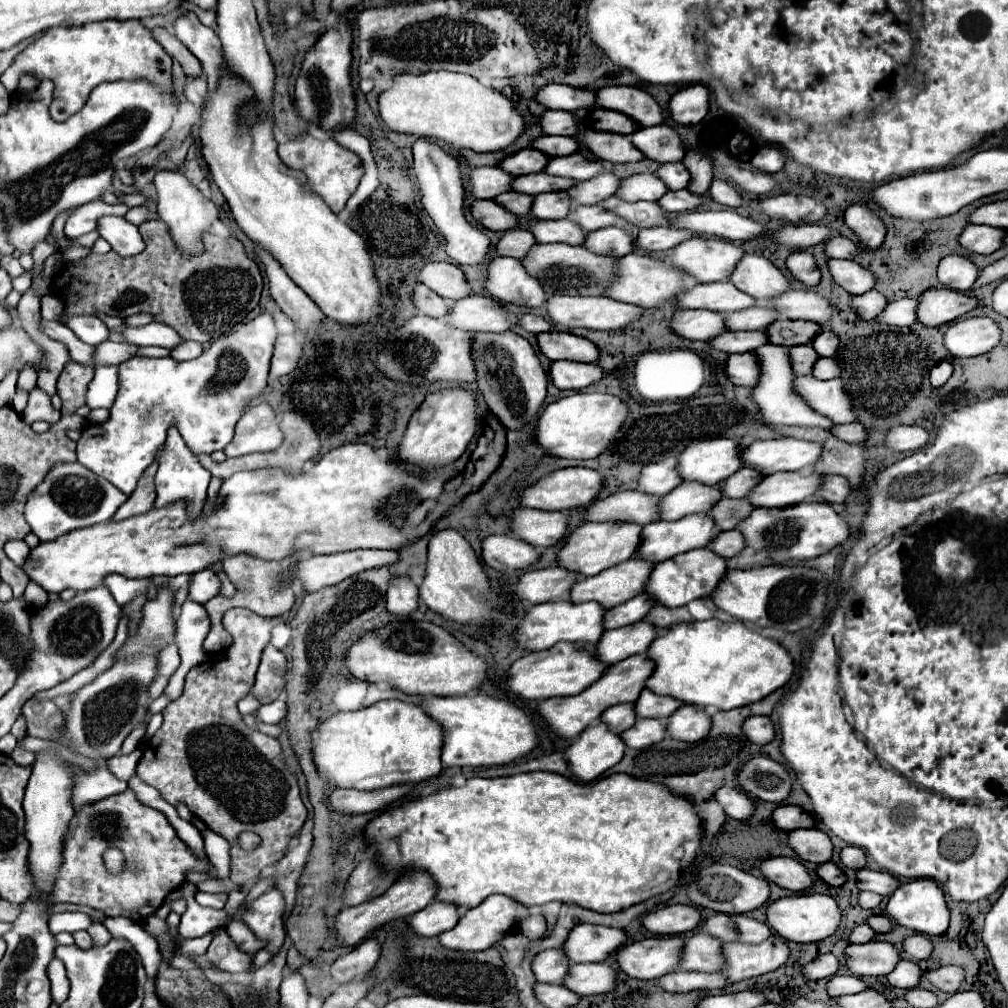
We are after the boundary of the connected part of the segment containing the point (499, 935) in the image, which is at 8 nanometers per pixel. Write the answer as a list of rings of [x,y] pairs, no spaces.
[[[491,895],[479,907],[467,909],[467,913],[459,919],[457,927],[441,933],[439,941],[447,949],[485,951],[495,943],[499,943],[511,929],[515,929],[517,921],[523,919],[523,915],[529,915],[529,909],[523,907],[523,903],[515,903],[515,899],[507,899],[507,895]]]

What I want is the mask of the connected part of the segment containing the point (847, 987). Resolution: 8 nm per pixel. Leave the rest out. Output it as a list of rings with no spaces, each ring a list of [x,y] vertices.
[[[835,975],[835,977],[829,981],[827,989],[829,989],[829,995],[831,995],[831,997],[841,997],[841,995],[861,993],[861,991],[869,989],[869,985],[867,985],[863,979],[855,977],[855,975],[849,975],[849,977]]]

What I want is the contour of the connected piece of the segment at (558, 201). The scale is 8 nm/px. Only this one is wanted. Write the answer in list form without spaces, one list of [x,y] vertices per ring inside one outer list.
[[[563,191],[559,193],[541,193],[535,197],[531,207],[533,219],[565,219],[571,207],[571,197]]]

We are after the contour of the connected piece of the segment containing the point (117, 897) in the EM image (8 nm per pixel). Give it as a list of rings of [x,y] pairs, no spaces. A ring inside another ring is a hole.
[[[127,789],[121,795],[111,795],[107,799],[101,799],[101,803],[91,803],[75,809],[75,815],[69,823],[69,829],[65,833],[65,847],[61,851],[63,863],[59,867],[59,873],[53,883],[53,891],[47,897],[47,903],[77,903],[87,905],[97,911],[101,911],[105,917],[127,917],[131,921],[143,921],[151,917],[163,903],[163,899],[177,887],[181,887],[187,881],[187,875],[197,873],[209,873],[213,869],[211,861],[207,857],[197,857],[175,833],[173,825],[167,821],[167,817],[143,803],[137,801],[135,793]],[[109,847],[119,847],[125,855],[127,869],[113,875],[107,871],[103,853]]]

